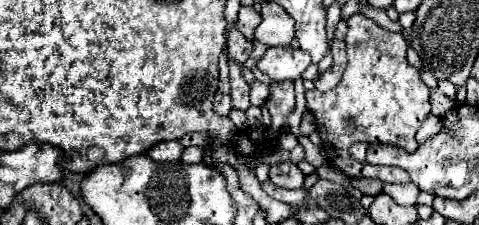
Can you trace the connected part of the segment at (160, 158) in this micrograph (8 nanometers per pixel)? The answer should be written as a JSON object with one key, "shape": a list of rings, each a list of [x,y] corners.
{"shape":[[[174,140],[172,142],[160,142],[144,154],[148,154],[148,158],[156,160],[156,162],[178,162],[180,154],[182,154],[182,146]]]}

